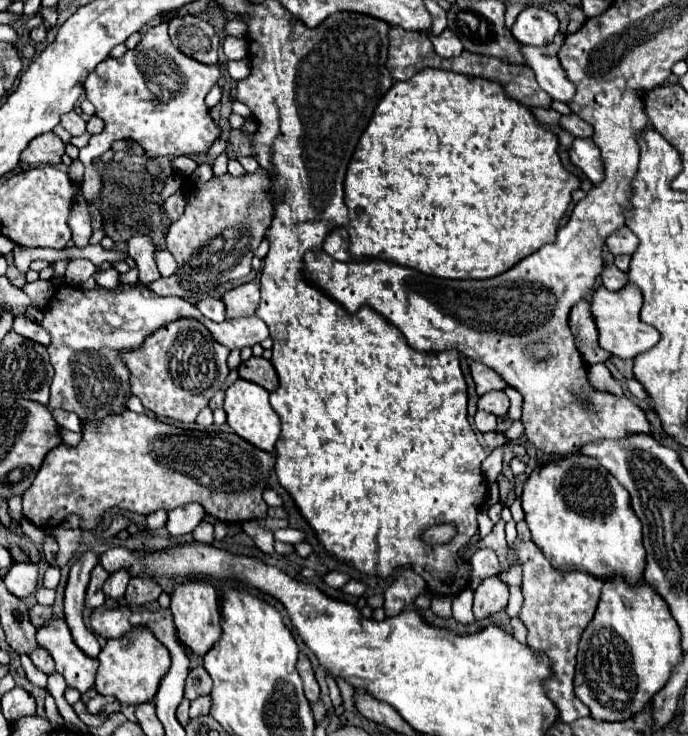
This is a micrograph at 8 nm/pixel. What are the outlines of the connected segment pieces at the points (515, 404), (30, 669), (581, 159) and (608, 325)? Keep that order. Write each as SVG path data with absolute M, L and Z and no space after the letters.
M506 387L504 393L506 393L508 399L510 399L508 419L510 419L510 421L518 421L520 415L522 415L522 395L520 395L516 389L512 389L512 387Z
M20 655L20 659L22 659L22 667L24 667L24 671L26 671L28 681L32 681L36 687L46 687L46 679L48 679L48 677L46 677L40 669L34 667L34 663L28 659L28 655Z
M574 139L570 149L570 159L576 167L584 169L592 183L602 183L604 175L604 161L600 149L592 139Z
M626 285L622 291L606 291L606 287L598 287L592 295L592 313L596 317L598 327L598 341L600 347L608 353L620 357L620 359L634 359L636 355L648 351L660 341L660 333L652 327L640 321L640 307L642 307L642 295L634 285Z

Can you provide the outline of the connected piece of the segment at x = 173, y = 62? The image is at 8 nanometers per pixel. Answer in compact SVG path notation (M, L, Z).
M164 21L150 27L142 41L124 57L108 57L98 63L84 83L86 99L96 107L96 115L106 123L104 131L94 135L90 143L80 149L80 161L86 167L82 189L88 203L94 203L102 189L102 179L94 171L92 161L106 153L114 141L138 141L146 149L148 157L178 157L208 151L220 137L220 127L212 121L208 107L204 105L204 97L216 85L218 77L218 65L202 65L176 51L170 43L168 25Z

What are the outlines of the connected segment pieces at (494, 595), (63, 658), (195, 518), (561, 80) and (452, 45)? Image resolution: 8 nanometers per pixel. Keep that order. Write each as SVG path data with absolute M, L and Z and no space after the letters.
M498 575L486 577L474 591L474 615L476 619L488 617L496 611L502 611L508 603L508 587L500 581Z
M52 619L48 625L40 627L36 633L38 645L46 647L56 663L56 671L64 675L66 685L86 693L94 687L94 677L98 669L98 659L92 659L82 653L74 643L70 627L64 619Z
M190 503L190 505L176 507L174 511L168 511L166 529L174 537L192 533L196 529L196 525L204 519L204 515L206 515L206 511L200 503Z
M558 35L554 43L546 47L524 47L526 51L526 63L532 67L536 81L540 87L556 101L570 103L576 95L576 85L566 77L566 71L562 69L558 61L558 49L562 45L564 37Z
M446 29L440 37L432 37L430 35L430 41L434 43L434 49L442 57L456 57L456 55L462 53L462 41L450 29Z

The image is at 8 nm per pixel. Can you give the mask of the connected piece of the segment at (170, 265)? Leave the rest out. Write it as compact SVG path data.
M158 251L158 269L162 271L164 277L174 275L176 267L178 267L176 259L174 259L174 255L170 251Z

